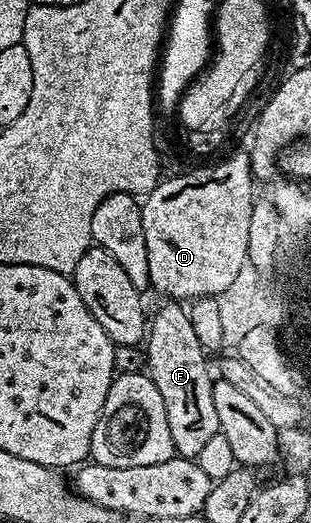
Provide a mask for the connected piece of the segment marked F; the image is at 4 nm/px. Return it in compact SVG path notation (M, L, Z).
M167 300L150 319L145 341L146 365L149 378L159 389L167 409L174 453L178 457L196 459L211 438L220 433L217 408L213 403L213 375L186 307L175 300Z

